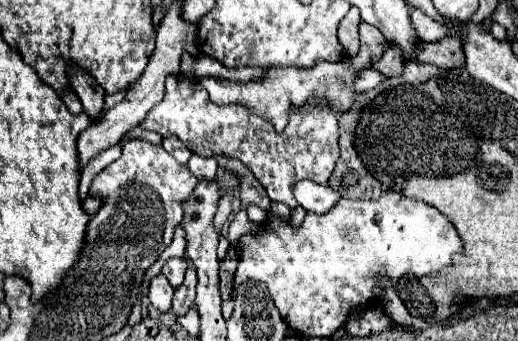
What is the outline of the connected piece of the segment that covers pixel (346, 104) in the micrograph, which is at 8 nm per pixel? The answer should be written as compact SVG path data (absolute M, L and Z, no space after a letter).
M360 22L360 52L354 58L344 58L342 62L318 62L314 68L270 68L268 76L262 82L248 82L248 84L234 84L222 78L200 78L200 84L208 90L210 100L214 104L232 104L240 102L246 104L258 116L270 118L276 130L284 130L288 122L288 108L290 104L302 104L310 96L324 98L332 110L348 110L356 98L352 82L360 70L370 68L370 58L382 58L384 44L388 42L376 26L368 22Z

